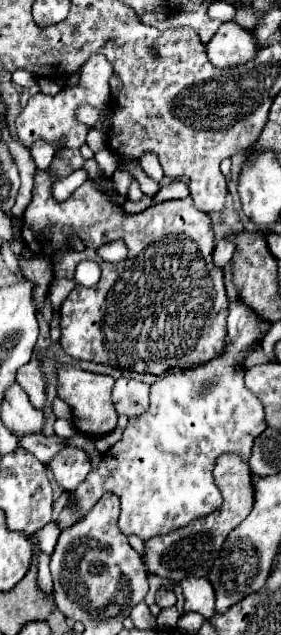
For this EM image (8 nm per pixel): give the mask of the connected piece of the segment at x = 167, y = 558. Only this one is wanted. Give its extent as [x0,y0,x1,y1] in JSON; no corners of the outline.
[144,456,254,582]

